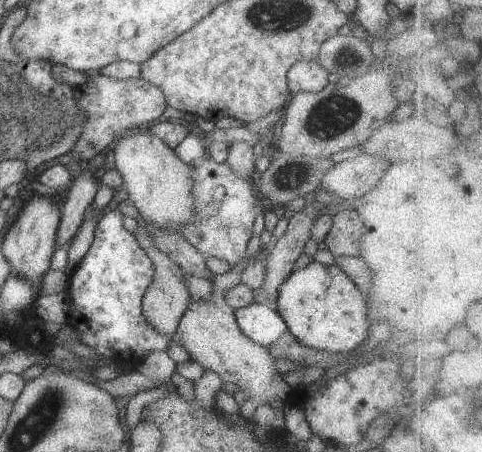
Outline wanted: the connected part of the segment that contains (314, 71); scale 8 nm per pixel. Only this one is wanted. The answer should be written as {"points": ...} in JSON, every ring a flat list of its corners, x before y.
{"points":[[297,61,287,73,291,94,301,91,318,93,330,83,328,74,318,61]]}

